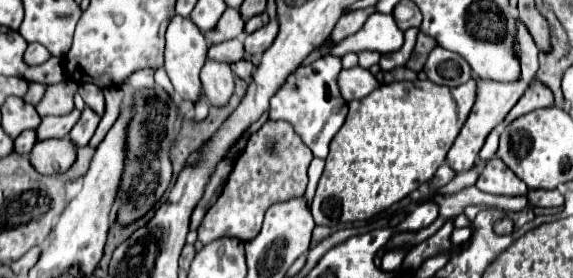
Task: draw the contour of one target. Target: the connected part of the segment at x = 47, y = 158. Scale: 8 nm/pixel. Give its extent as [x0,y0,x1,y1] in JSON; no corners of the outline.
[31,137,77,175]

